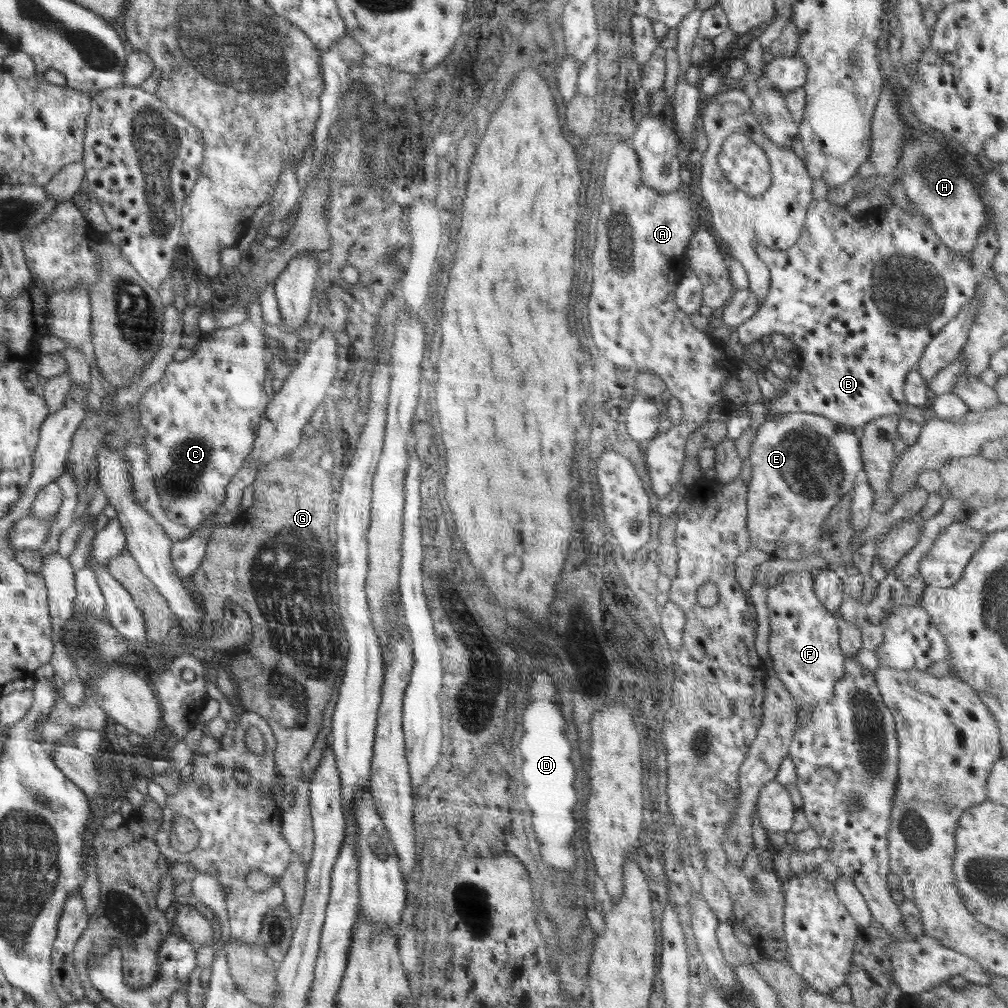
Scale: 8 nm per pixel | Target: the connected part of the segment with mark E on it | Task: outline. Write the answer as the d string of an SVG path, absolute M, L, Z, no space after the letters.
M814 413L772 414L758 428L749 450L752 477L747 483L747 531L751 544L773 557L798 560L819 546L819 533L830 510L854 489L854 478L863 469L859 432L844 429Z

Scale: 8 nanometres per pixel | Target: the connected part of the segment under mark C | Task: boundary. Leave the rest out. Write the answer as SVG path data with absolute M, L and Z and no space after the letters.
M257 292L257 294L251 298L251 302L246 306L247 319L242 324L231 326L225 330L216 330L211 336L202 339L202 341L199 341L194 346L195 351L190 358L183 362L173 361L171 364L168 364L161 381L152 384L152 388L148 388L148 392L144 394L143 400L140 400L138 406L141 413L140 425L146 429L146 437L141 439L141 446L147 450L148 456L150 456L147 461L154 475L156 492L158 492L158 496L160 496L160 508L164 510L166 518L172 520L172 522L176 522L176 524L184 524L184 526L192 528L208 519L213 512L217 512L220 505L225 502L226 487L230 484L232 476L243 466L246 457L252 450L253 442L260 429L260 422L265 414L269 398L264 390L267 359L264 328L268 328L268 325L264 319L262 319L259 296L260 293Z

